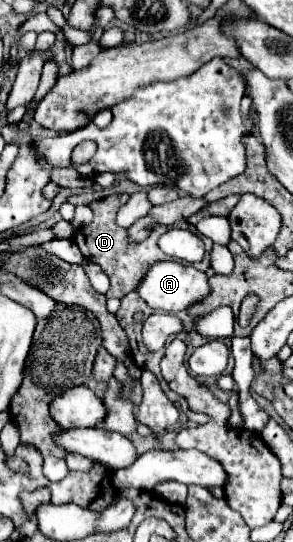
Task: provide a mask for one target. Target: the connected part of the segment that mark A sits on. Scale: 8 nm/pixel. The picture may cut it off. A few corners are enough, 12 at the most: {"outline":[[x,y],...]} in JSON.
{"outline":[[158,261],[136,293],[154,309],[178,313],[208,295],[192,265]]}

